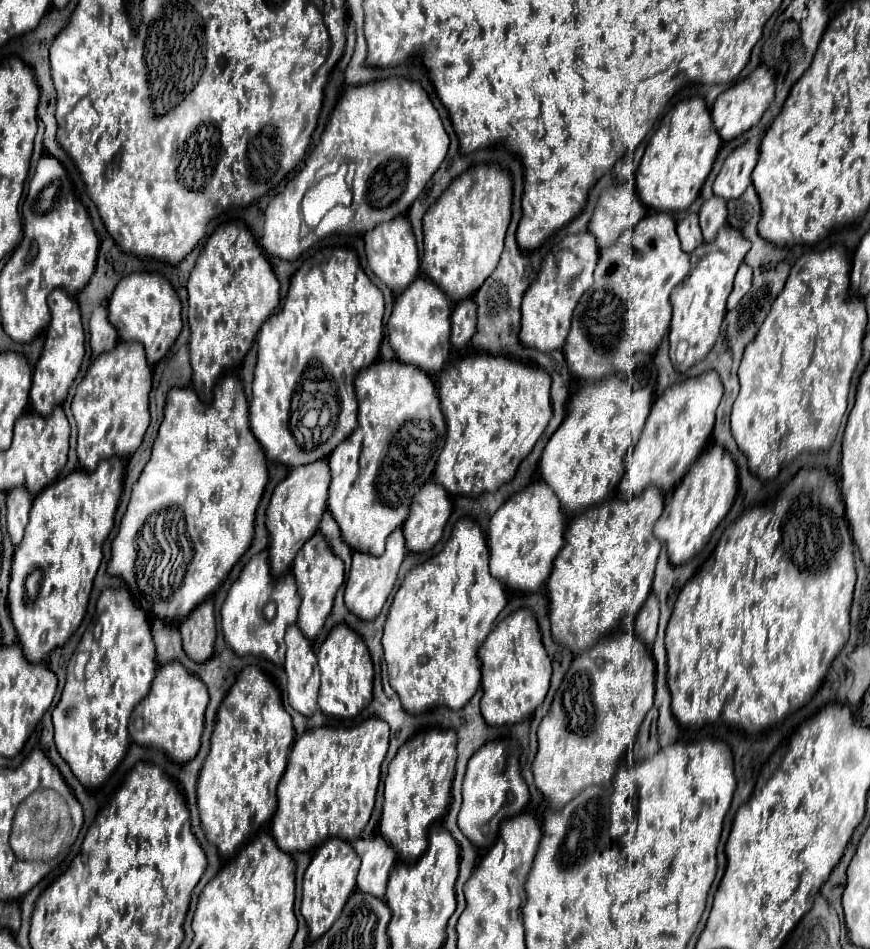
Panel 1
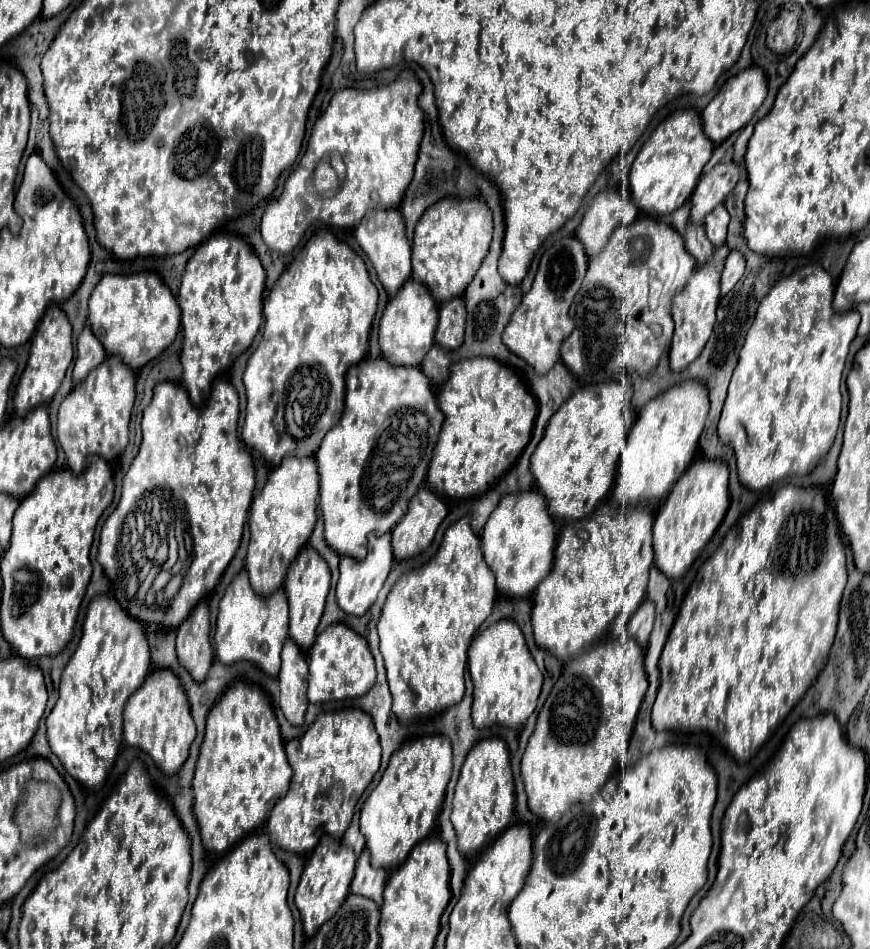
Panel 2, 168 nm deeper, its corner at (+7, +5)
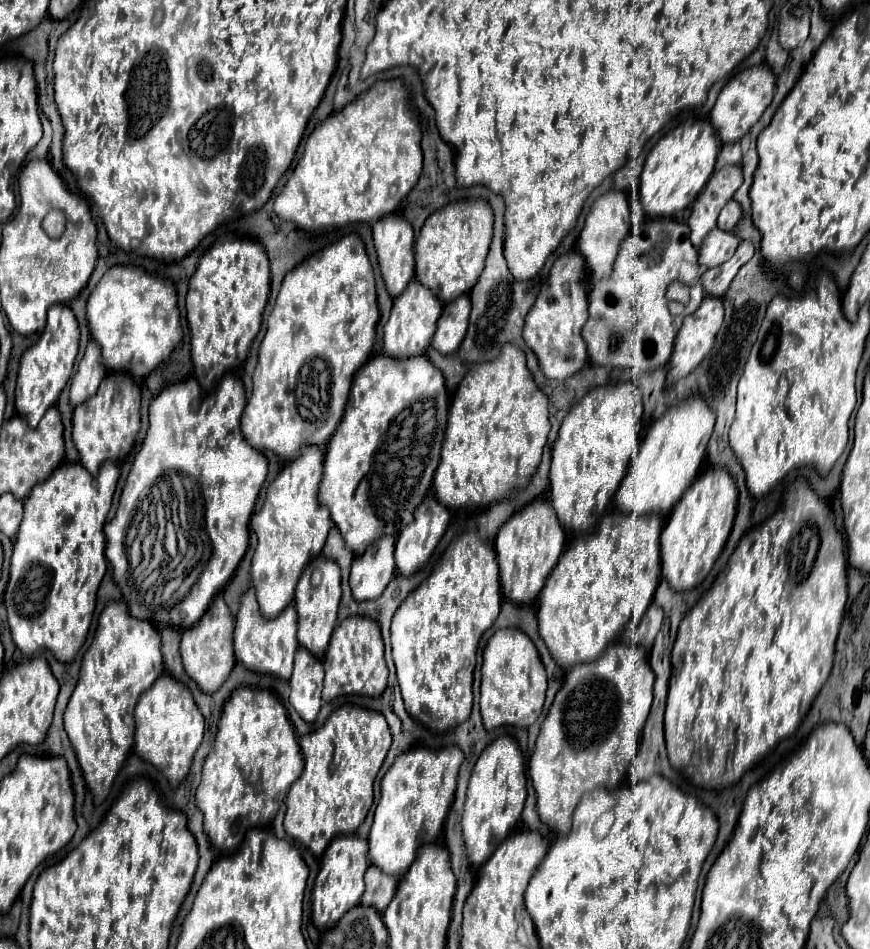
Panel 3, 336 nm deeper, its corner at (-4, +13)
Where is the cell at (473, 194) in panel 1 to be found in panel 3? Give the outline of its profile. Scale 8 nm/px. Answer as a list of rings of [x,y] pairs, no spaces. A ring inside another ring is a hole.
[[[469,199],[449,203],[435,211],[423,225],[415,241],[415,279],[431,289],[443,303],[467,295],[483,271],[483,261],[493,233],[493,213],[487,201]]]

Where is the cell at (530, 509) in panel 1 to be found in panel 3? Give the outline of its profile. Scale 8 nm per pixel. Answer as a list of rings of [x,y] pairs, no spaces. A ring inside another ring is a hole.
[[[533,501],[515,513],[497,533],[495,537],[495,553],[499,563],[501,575],[501,591],[503,597],[519,603],[519,605],[533,605],[549,577],[551,569],[557,565],[565,545],[565,531],[555,517],[549,501]]]

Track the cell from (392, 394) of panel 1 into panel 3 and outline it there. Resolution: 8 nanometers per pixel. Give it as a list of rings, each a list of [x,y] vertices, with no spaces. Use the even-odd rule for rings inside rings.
[[[375,355],[355,375],[343,425],[327,445],[325,471],[317,493],[319,505],[331,511],[333,523],[355,555],[363,555],[375,539],[397,535],[413,521],[413,511],[431,489],[433,473],[439,465],[447,411],[449,403],[443,375],[425,355],[409,357],[407,361],[391,361],[387,355]]]

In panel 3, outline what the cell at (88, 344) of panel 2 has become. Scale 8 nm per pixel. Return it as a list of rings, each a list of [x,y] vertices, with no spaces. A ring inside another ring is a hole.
[[[89,341],[87,351],[85,351],[83,359],[79,361],[77,373],[75,373],[71,387],[69,387],[71,409],[75,409],[83,401],[87,401],[91,395],[95,395],[95,391],[105,375],[107,375],[107,369],[99,361],[99,347],[95,347],[95,343]]]

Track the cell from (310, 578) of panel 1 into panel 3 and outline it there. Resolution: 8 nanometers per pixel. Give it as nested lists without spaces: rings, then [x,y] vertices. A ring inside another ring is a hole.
[[[317,557],[303,571],[303,577],[297,583],[295,591],[295,609],[297,609],[297,639],[315,657],[323,657],[337,623],[337,611],[341,601],[341,571],[339,565],[331,559]]]

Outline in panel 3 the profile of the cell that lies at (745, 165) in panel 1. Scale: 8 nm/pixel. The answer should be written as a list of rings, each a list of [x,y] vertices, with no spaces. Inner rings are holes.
[[[729,165],[721,171],[713,173],[709,183],[703,187],[699,197],[691,207],[691,215],[687,225],[691,229],[691,243],[699,249],[703,239],[709,231],[717,227],[717,217],[723,205],[733,197],[733,193],[743,183],[743,169],[741,165]]]

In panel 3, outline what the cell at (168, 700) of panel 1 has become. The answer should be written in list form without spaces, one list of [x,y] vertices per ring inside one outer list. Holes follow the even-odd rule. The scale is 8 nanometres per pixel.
[[[161,675],[155,685],[143,693],[135,707],[135,753],[157,767],[173,789],[181,785],[193,763],[193,755],[203,739],[203,715],[199,713],[191,691],[171,675]]]

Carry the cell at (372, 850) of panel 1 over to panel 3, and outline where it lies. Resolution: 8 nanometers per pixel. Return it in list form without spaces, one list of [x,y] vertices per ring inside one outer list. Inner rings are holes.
[[[371,865],[365,873],[365,883],[367,883],[367,889],[361,899],[361,905],[375,907],[379,913],[383,913],[385,907],[391,903],[391,897],[395,895],[397,879],[387,877],[387,873],[383,873],[381,869],[375,869],[375,865]]]

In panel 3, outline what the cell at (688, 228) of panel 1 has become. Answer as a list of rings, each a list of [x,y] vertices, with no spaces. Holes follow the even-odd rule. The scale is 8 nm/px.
[[[713,229],[705,237],[705,241],[699,249],[699,263],[703,267],[717,267],[735,253],[737,245],[739,245],[739,239],[735,233],[723,231],[723,229]]]

